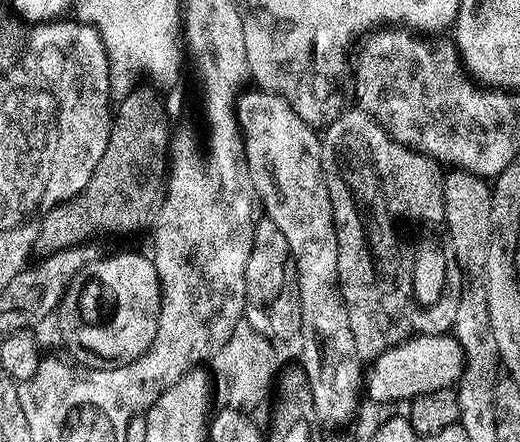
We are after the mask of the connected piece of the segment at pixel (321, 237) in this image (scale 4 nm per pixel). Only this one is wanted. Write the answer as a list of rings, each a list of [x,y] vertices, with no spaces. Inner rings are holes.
[[[258,87],[245,90],[237,96],[236,121],[244,140],[244,157],[248,173],[265,216],[272,219],[278,231],[286,238],[292,272],[298,283],[301,304],[302,352],[300,366],[306,371],[310,383],[313,416],[326,425],[344,425],[354,415],[358,403],[360,374],[358,375],[358,350],[350,332],[349,316],[341,298],[337,279],[337,235],[333,227],[332,208],[321,171],[321,138],[317,130],[305,123],[288,100],[276,93]]]

